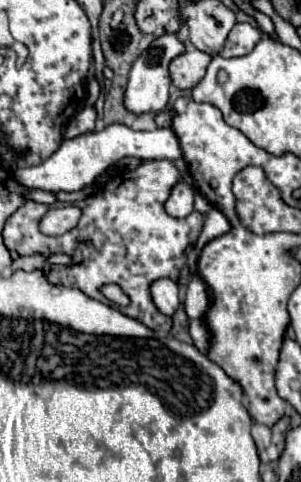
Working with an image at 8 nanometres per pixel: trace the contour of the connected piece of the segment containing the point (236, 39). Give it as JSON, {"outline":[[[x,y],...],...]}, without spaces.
{"outline":[[[237,22],[227,38],[227,44],[221,52],[223,58],[235,58],[235,56],[245,56],[249,54],[255,44],[261,40],[261,30],[255,28],[253,24],[243,24]]]}

